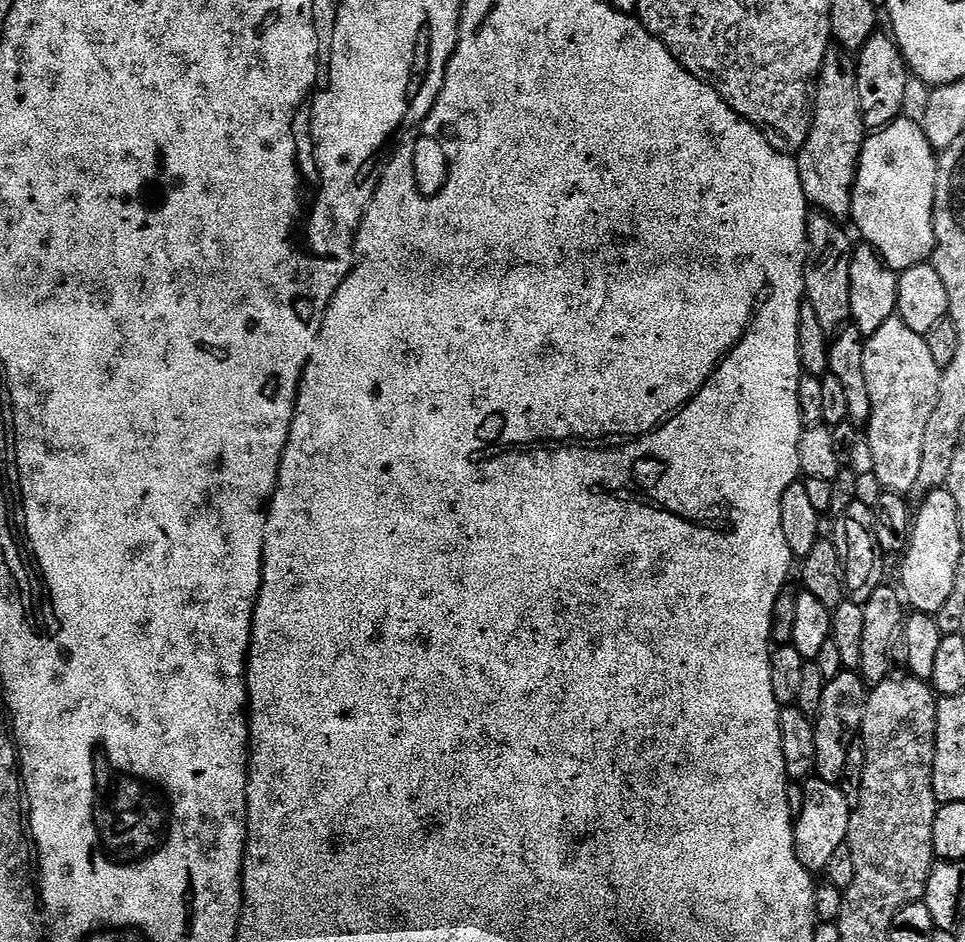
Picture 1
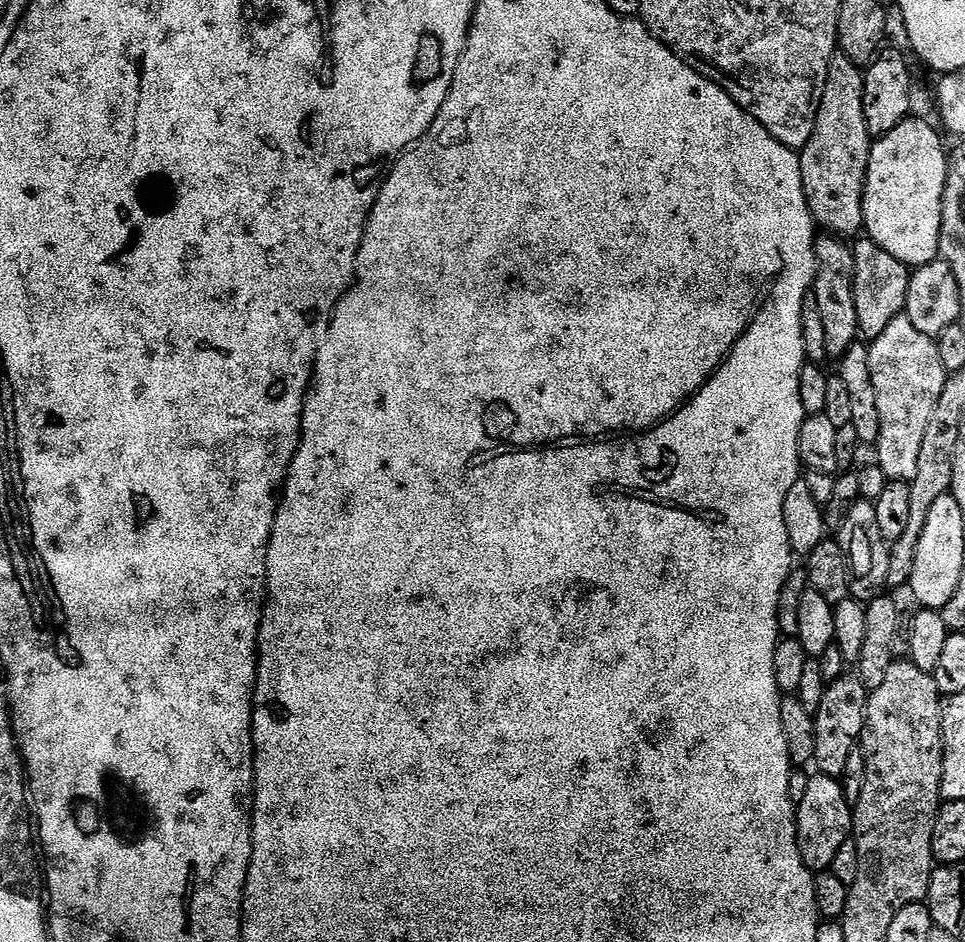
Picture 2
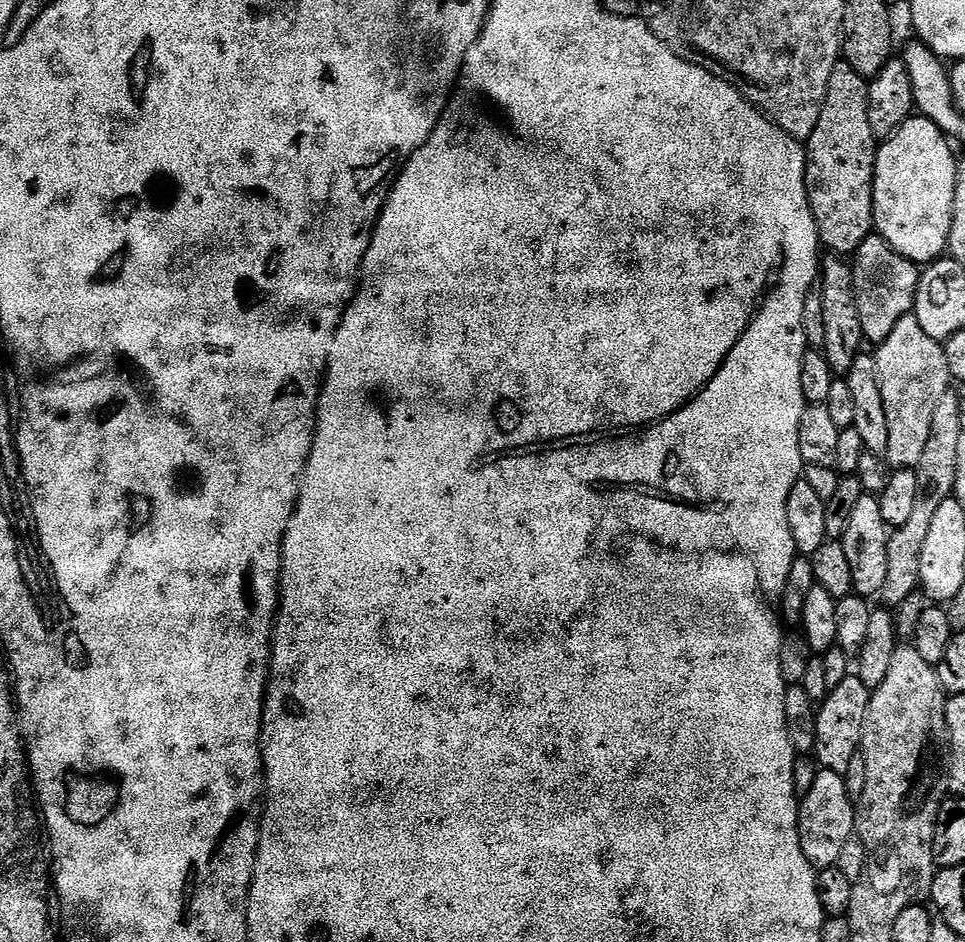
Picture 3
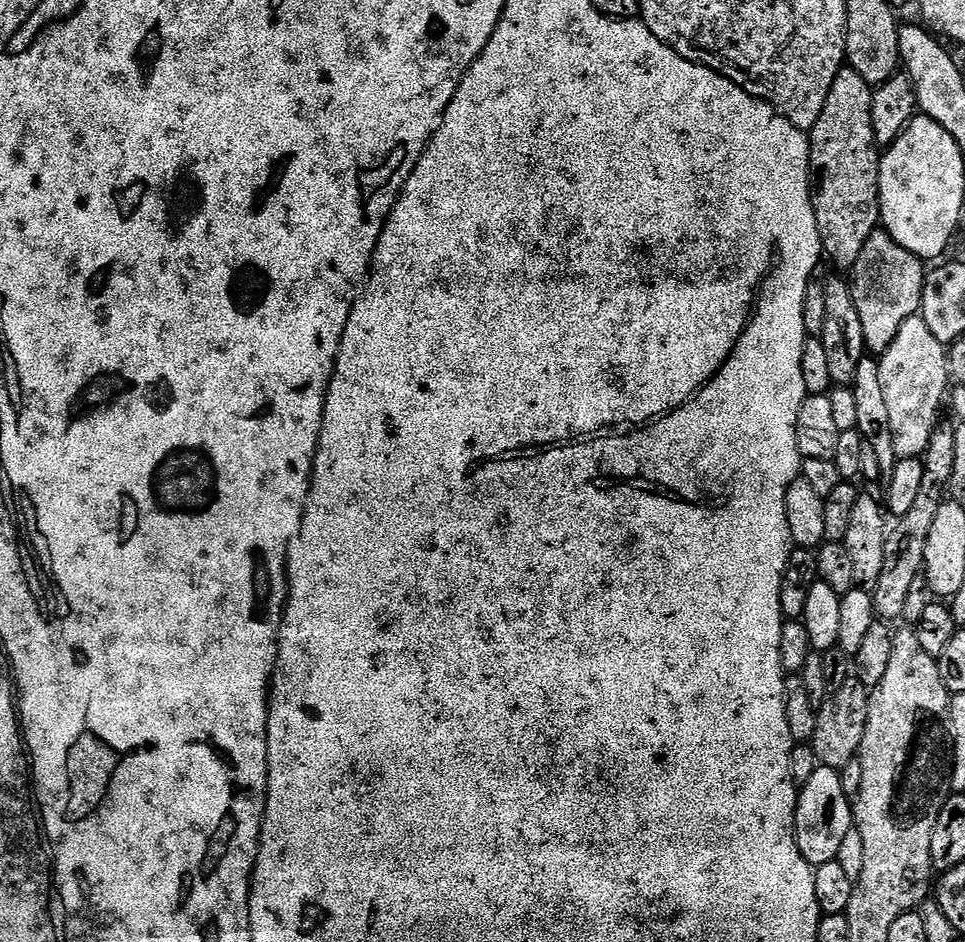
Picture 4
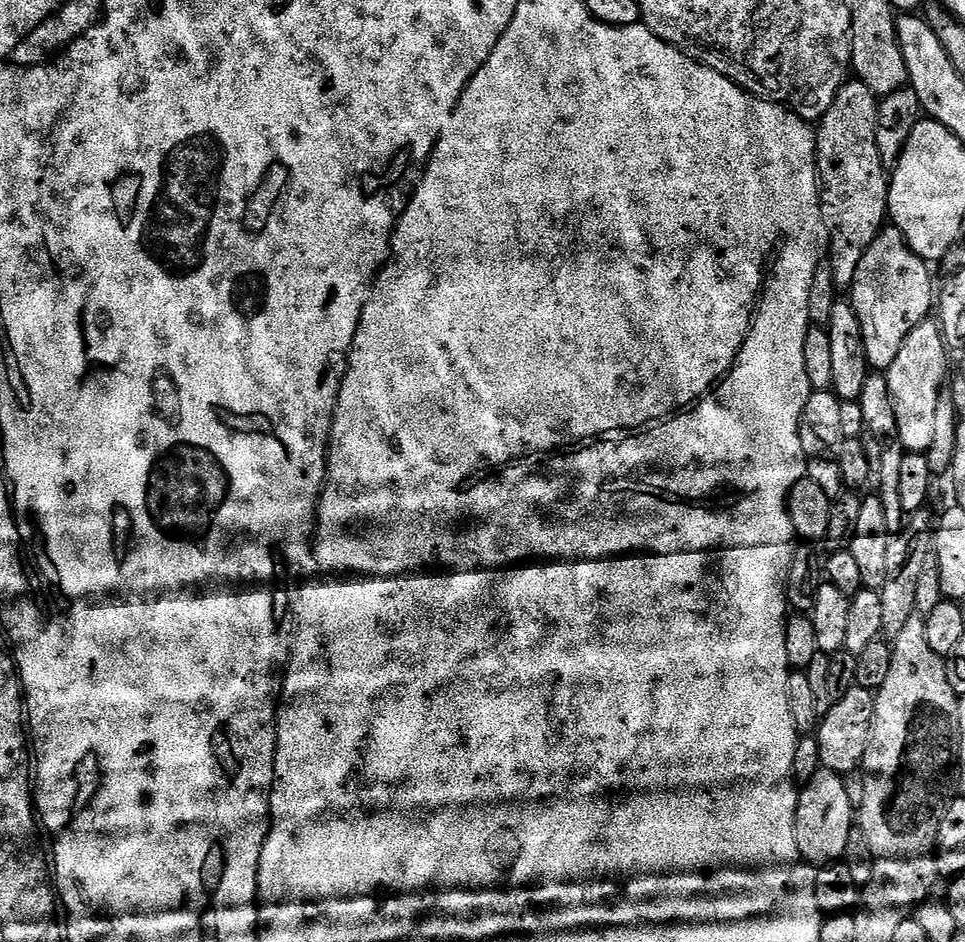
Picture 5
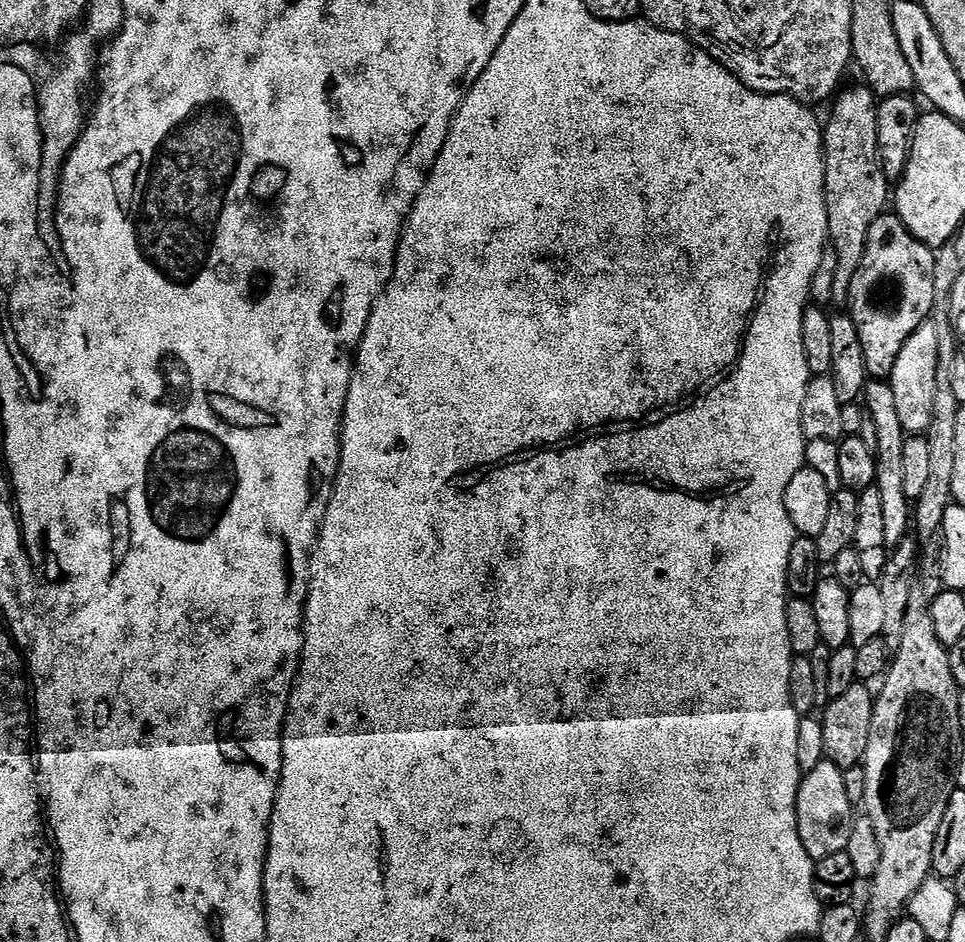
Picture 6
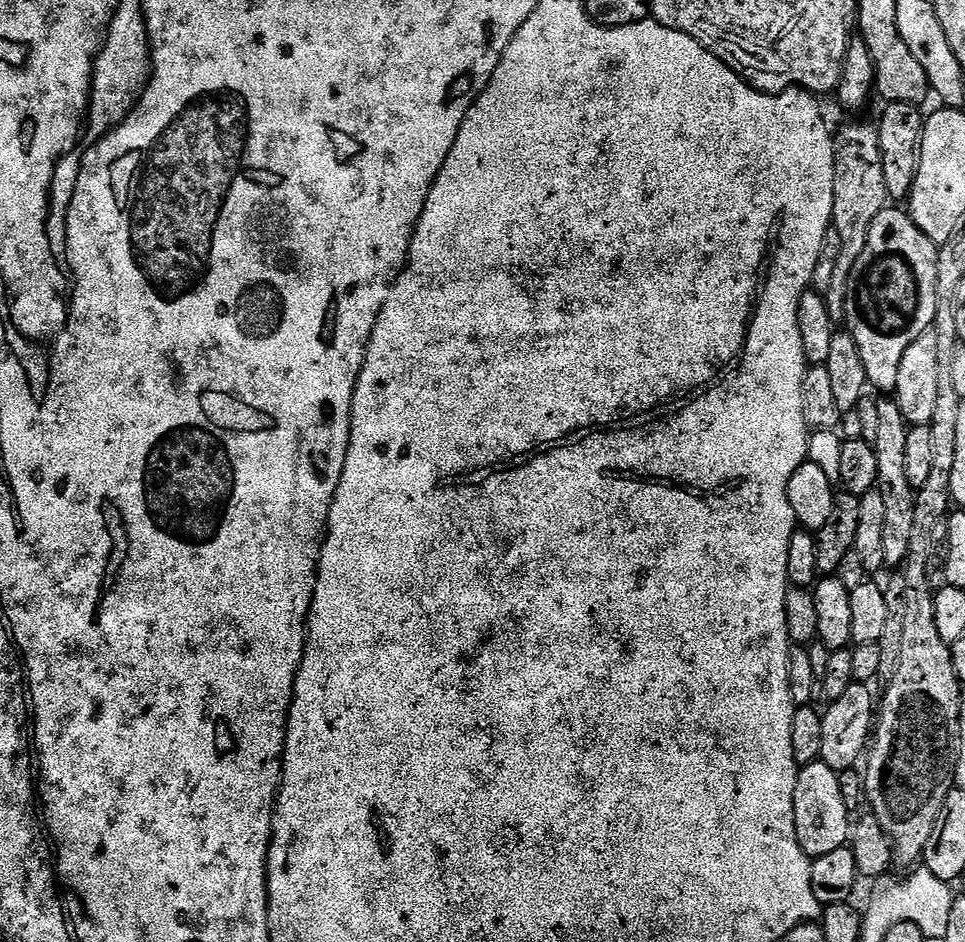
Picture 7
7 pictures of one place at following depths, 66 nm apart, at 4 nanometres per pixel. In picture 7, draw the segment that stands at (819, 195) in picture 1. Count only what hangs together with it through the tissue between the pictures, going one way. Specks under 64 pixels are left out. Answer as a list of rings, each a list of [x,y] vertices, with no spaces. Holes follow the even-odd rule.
[[[848,124],[841,132],[835,133],[836,165],[834,166],[834,210],[832,211],[832,228],[834,236],[840,239],[836,257],[834,279],[830,290],[824,294],[831,320],[837,324],[845,321],[845,294],[848,289],[848,275],[852,272],[854,262],[866,246],[870,226],[874,218],[889,203],[886,190],[886,178],[882,174],[882,154],[876,133],[877,125]]]

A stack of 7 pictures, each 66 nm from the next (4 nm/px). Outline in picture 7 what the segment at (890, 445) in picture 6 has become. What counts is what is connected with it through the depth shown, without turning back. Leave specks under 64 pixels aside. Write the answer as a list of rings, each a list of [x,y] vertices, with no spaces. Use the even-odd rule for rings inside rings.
[[[884,398],[879,401],[878,438],[874,443],[878,454],[876,488],[882,494],[882,503],[886,506],[886,530],[882,532],[882,554],[884,563],[889,569],[891,567],[899,569],[907,561],[914,530],[916,498],[910,486],[910,478],[906,478],[906,470],[909,468],[906,462],[906,438],[909,427],[895,399]]]

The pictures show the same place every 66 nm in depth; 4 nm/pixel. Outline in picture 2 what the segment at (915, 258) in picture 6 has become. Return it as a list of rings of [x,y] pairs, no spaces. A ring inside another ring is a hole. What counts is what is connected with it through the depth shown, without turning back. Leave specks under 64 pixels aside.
[[[860,238],[855,241],[852,253],[856,259],[854,266],[854,307],[858,310],[860,336],[865,341],[876,340],[894,322],[894,318],[904,315],[906,290],[910,290],[910,269],[898,262],[894,254],[886,254],[882,246],[873,240]]]

